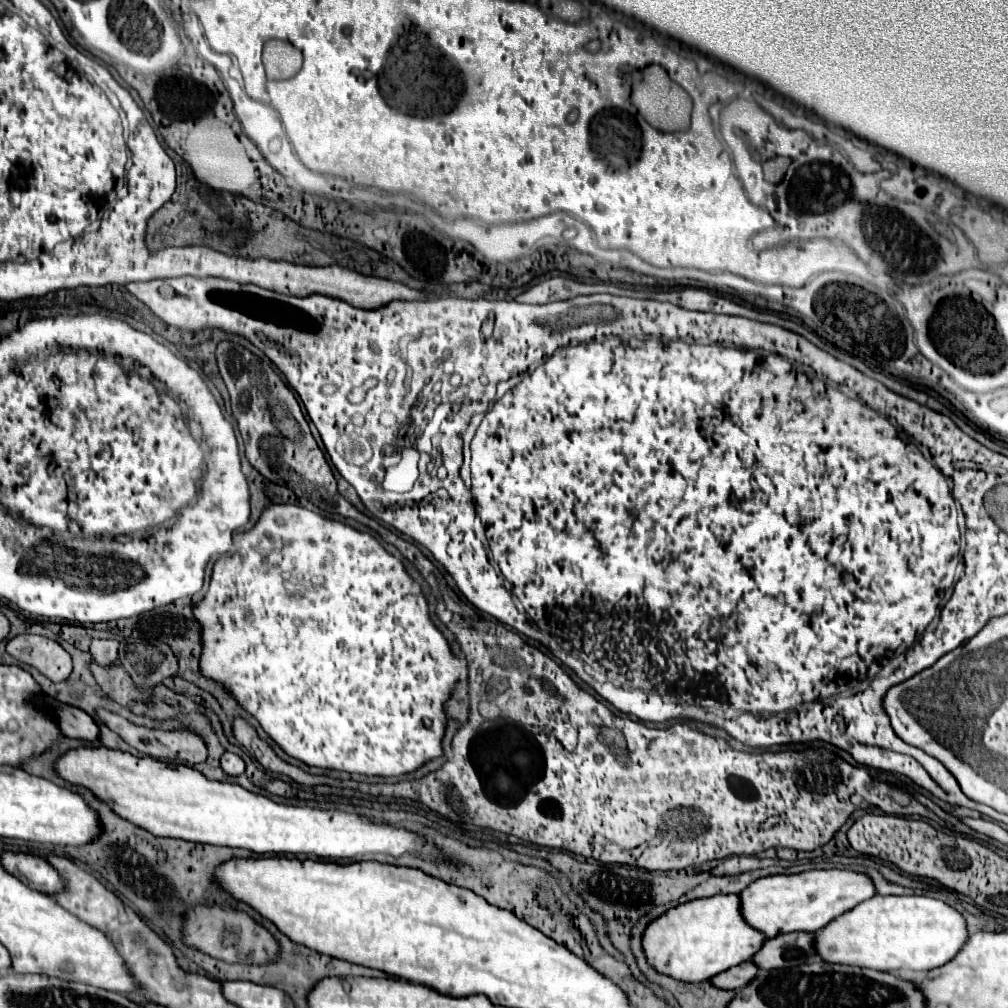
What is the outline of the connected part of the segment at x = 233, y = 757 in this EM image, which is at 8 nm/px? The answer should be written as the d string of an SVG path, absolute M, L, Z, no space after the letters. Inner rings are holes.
M224 753L222 759L220 759L220 765L222 769L228 773L228 775L240 775L244 773L244 761L236 755L236 753Z

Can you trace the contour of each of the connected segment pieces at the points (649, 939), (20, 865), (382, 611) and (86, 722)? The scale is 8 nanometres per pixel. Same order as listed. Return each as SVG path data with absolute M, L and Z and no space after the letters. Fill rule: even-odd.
M716 895L678 905L652 921L644 931L642 945L648 963L656 971L680 981L700 983L734 965L750 961L764 945L764 939L766 935L762 931L744 923L738 895Z
M2 853L2 867L28 887L46 895L56 895L66 887L62 875L46 859L36 855Z
M270 505L256 527L246 533L244 549L236 551L234 555L222 557L214 563L212 581L208 587L206 597L194 609L196 619L202 623L202 659L200 667L206 677L214 681L222 681L228 689L232 689L238 703L260 721L264 731L294 759L300 759L306 765L324 767L324 769L340 769L348 773L362 773L362 775L376 775L376 777L392 777L412 773L422 763L442 755L442 735L446 727L444 703L450 699L450 691L458 681L460 667L450 653L450 647L444 635L436 629L430 619L428 601L420 593L420 585L414 583L402 561L390 553L386 553L380 543L370 533L360 533L344 523L330 521L312 513L308 509L296 505ZM286 581L294 581L300 585L298 595L290 595ZM244 609L252 611L252 619L244 619Z
M58 703L56 717L58 717L60 729L66 737L82 739L88 743L96 743L100 739L100 729L98 729L96 721L88 713L80 711L78 707L72 707L72 705L60 707L60 703Z

